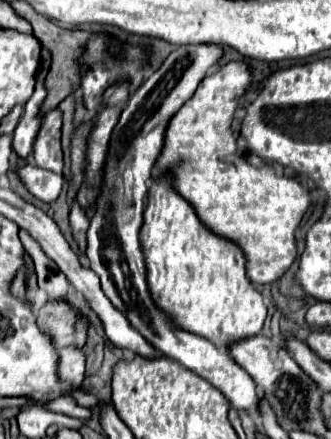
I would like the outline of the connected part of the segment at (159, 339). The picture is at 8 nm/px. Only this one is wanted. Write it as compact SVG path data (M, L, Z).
M197 43L197 45L181 45L177 47L165 61L163 65L129 97L129 101L125 103L121 117L113 129L111 141L109 141L109 151L107 151L107 159L105 159L105 167L103 167L103 177L101 177L101 187L99 187L99 197L93 203L93 217L91 217L91 227L87 231L87 251L85 255L91 261L91 269L99 275L101 279L101 289L105 291L105 295L109 297L109 301L129 319L129 323L141 331L141 335L145 335L145 339L149 339L149 343L153 343L153 347L163 353L165 357L179 361L181 365L185 365L187 369L191 369L193 373L197 373L199 377L207 379L211 385L215 385L229 401L231 407L237 409L245 409L247 413L251 413L253 417L257 417L257 407L259 407L259 393L257 393L257 385L253 381L253 377L241 367L237 365L229 353L225 353L225 349L215 347L213 343L209 343L207 339L193 335L181 327L177 327L167 313L163 313L151 293L149 293L149 285L147 285L147 267L145 267L145 255L143 255L143 247L139 241L139 231L143 225L143 209L145 209L145 193L147 193L147 181L153 175L153 167L157 163L157 157L163 149L163 141L165 141L165 129L171 121L171 117L181 109L181 105L193 97L193 93L197 91L199 83L205 79L205 75L209 73L209 69L213 65L217 65L223 59L225 49L217 43Z

